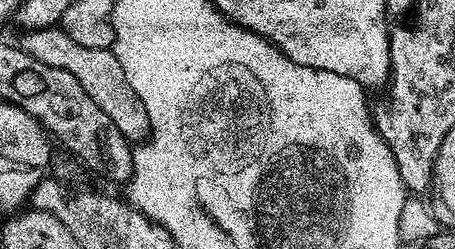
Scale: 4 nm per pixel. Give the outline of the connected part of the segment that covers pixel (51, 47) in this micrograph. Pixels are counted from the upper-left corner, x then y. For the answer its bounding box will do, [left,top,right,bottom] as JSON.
[19,26,150,141]

